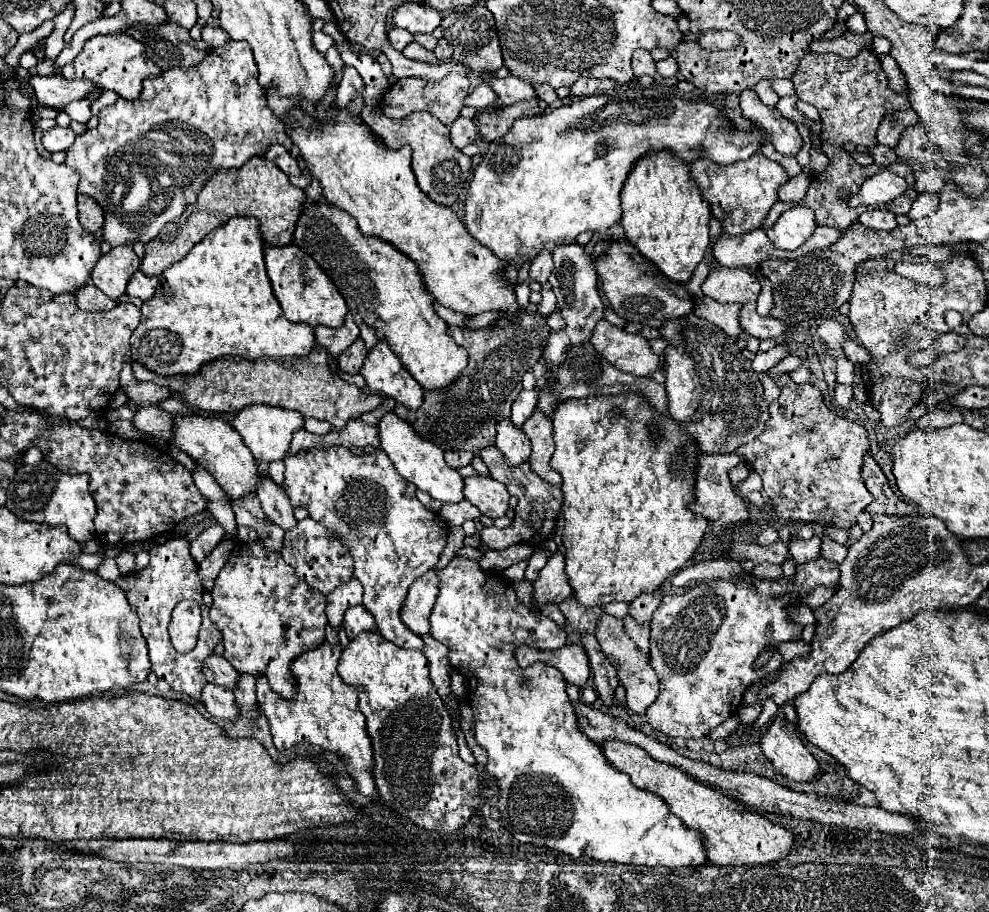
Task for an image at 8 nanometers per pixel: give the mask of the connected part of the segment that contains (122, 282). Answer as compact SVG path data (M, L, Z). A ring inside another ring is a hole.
M118 245L110 249L108 255L100 257L94 271L92 271L92 283L104 291L110 299L118 301L120 295L124 295L128 279L138 271L140 261L130 245Z

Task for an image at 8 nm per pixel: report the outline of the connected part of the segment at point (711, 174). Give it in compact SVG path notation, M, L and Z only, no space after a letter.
M752 155L750 159L736 161L732 165L716 165L706 163L706 159L698 159L690 165L690 179L698 185L702 197L712 203L720 205L724 211L724 225L722 233L740 237L748 231L760 229L770 207L778 201L778 187L786 181L788 173L776 163L770 161L764 155Z

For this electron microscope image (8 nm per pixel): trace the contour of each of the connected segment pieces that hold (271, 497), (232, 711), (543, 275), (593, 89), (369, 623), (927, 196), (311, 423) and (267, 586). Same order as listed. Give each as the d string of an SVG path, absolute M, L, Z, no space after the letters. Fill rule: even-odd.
M262 477L262 487L258 487L258 499L268 519L280 525L284 531L292 529L298 523L294 517L294 509L288 501L288 495L272 479Z
M208 683L202 691L202 703L206 707L206 711L216 717L216 719L224 719L224 721L236 721L240 711L234 699L232 691L226 691L224 687L214 687L214 683Z
M544 251L542 255L538 255L532 261L532 265L530 265L530 279L538 281L538 283L546 283L550 273L552 273L552 255L548 251Z
M581 77L570 87L570 93L576 97L588 97L588 95L598 95L598 93L614 89L615 86L616 83L612 79Z
M352 607L350 611L346 611L344 615L344 631L348 633L350 639L354 639L358 633L362 631L378 631L376 623L374 623L374 617L362 607Z
M922 193L918 195L918 199L914 201L908 217L910 219L920 219L920 217L926 217L930 215L940 203L940 193Z
M306 419L304 429L310 433L316 433L316 435L326 435L332 429L332 425L326 421L318 421L318 419Z
M258 541L240 543L240 553L230 555L228 565L220 571L218 579L214 581L214 589L210 591L214 603L210 607L210 619L218 625L224 635L224 657L238 673L250 673L254 677L262 675L268 679L272 691L278 691L282 699L296 697L296 679L290 671L290 665L302 651L312 651L324 643L324 629L326 629L326 597L314 591L296 571L284 563L282 555L274 555L266 551Z

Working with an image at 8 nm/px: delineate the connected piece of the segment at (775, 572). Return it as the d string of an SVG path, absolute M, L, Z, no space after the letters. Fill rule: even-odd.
M760 563L752 569L752 575L758 577L758 579L770 579L770 581L776 581L780 579L784 573L782 573L782 567L780 565L772 565L772 563Z

